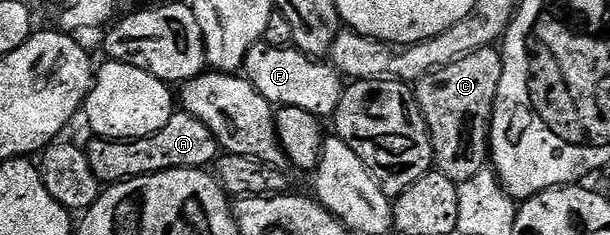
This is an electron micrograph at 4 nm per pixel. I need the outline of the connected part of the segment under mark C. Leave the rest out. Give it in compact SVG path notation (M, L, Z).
M490 47L488 49L480 49L471 55L467 55L463 59L459 59L459 63L451 63L451 67L443 67L436 69L433 73L427 74L423 79L419 79L415 83L415 96L417 99L417 106L421 108L423 119L429 128L429 138L433 144L433 159L435 162L436 172L447 175L447 179L456 181L458 183L471 179L471 175L479 175L479 171L486 168L487 162L490 160L491 154L489 152L489 124L493 118L493 104L497 98L499 91L499 79L503 75L503 63L501 62L500 52L496 48Z

